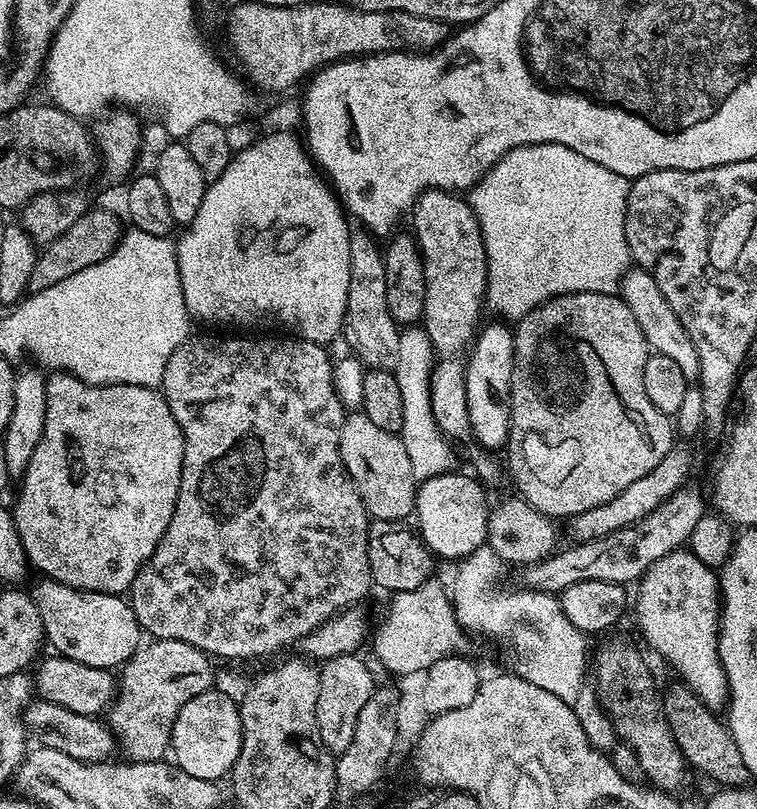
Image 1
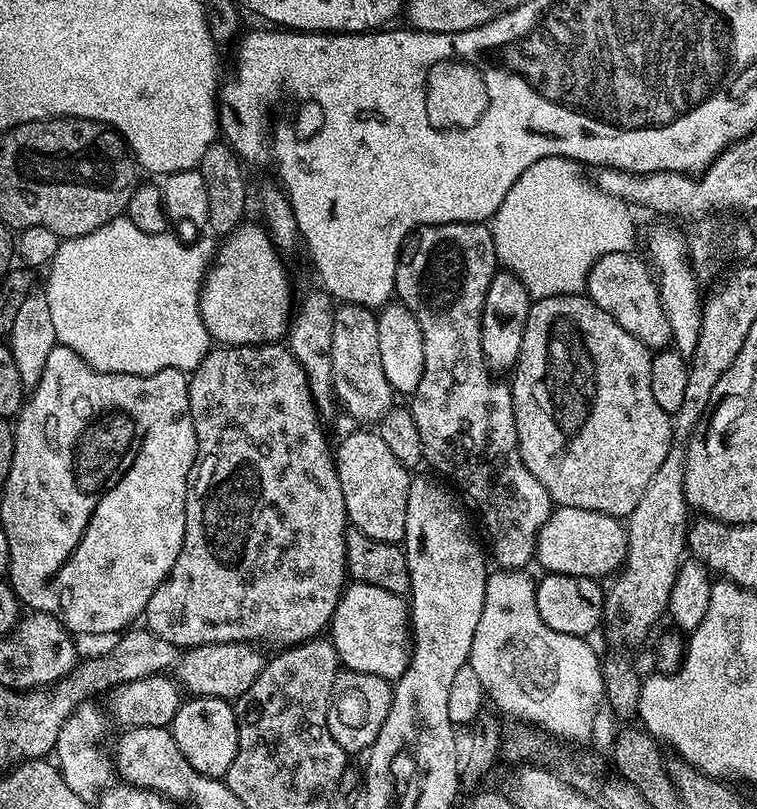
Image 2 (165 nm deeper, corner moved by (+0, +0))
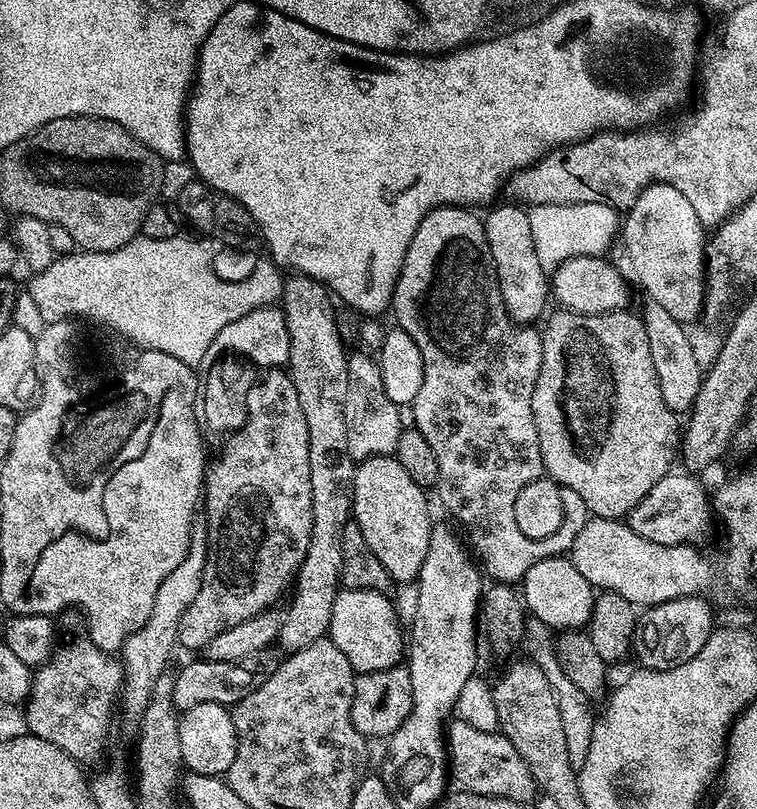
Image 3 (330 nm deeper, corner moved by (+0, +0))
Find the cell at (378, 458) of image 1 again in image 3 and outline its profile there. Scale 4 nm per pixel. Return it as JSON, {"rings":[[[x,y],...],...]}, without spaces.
{"rings":[[[395,455],[371,456],[359,461],[356,465],[354,482],[352,483],[352,520],[362,530],[362,538],[366,538],[366,546],[386,566],[386,570],[392,575],[393,581],[415,581],[422,570],[422,562],[426,562],[426,550],[430,547],[430,534],[434,527],[432,516],[428,513],[428,500],[425,489],[420,488],[405,471]]]}

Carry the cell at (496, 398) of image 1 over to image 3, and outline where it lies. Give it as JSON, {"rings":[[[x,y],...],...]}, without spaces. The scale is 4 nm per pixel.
{"rings":[[[507,203],[501,208],[493,207],[493,212],[483,217],[484,233],[490,246],[498,286],[502,290],[502,302],[510,318],[515,324],[532,326],[537,323],[536,319],[539,321],[545,315],[544,307],[550,304],[550,276],[542,262],[538,262],[538,250],[534,250],[527,211],[519,203]]]}

